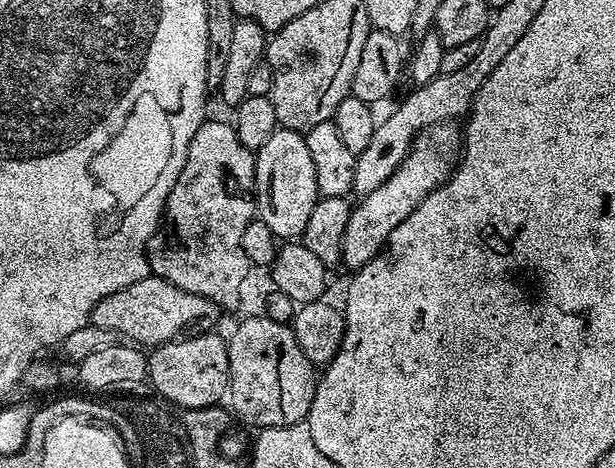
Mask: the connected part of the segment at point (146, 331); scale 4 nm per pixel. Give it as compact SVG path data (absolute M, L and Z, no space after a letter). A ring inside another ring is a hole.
M148 276L137 280L137 284L129 284L129 288L121 288L121 292L113 292L113 296L105 296L105 300L101 300L93 308L90 325L112 330L120 339L140 348L154 348L174 342L184 332L190 331L194 322L199 322L202 318L211 318L215 313L217 307L208 298L185 292L185 288L177 288L177 284L169 284L169 280L164 278Z

